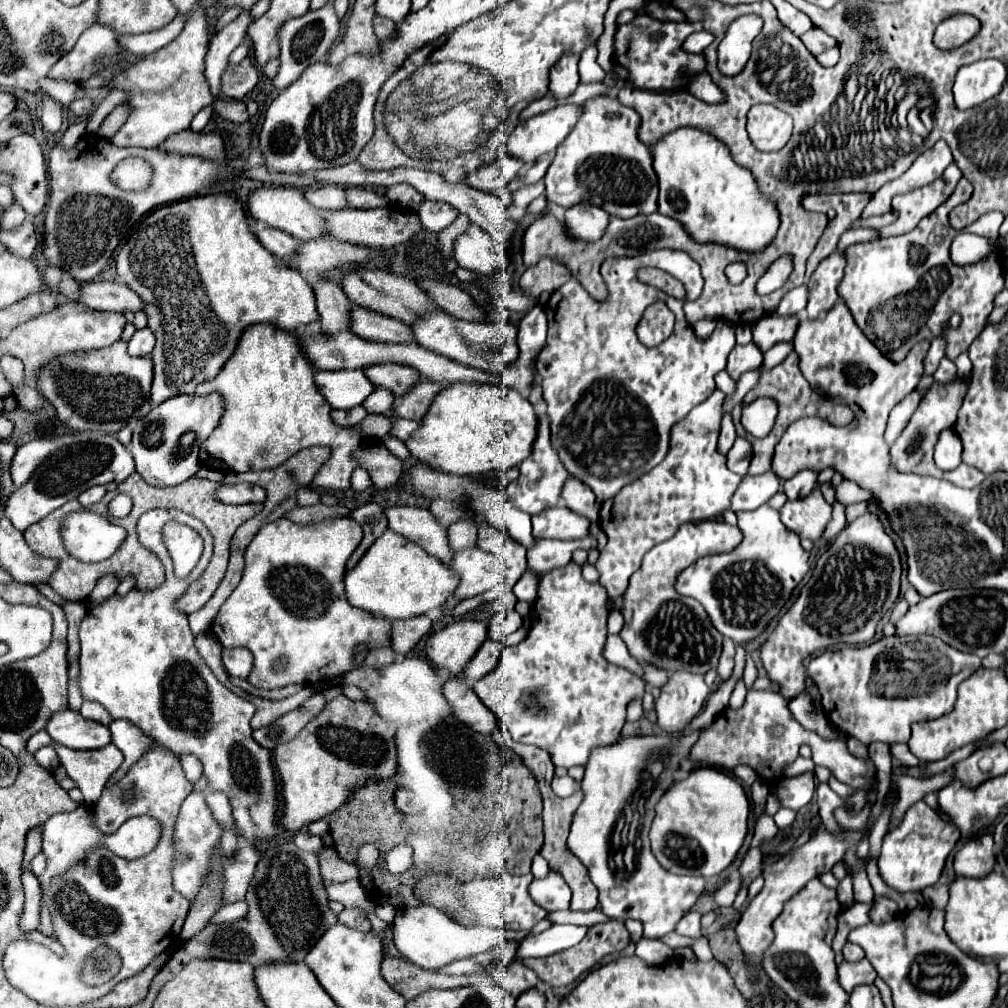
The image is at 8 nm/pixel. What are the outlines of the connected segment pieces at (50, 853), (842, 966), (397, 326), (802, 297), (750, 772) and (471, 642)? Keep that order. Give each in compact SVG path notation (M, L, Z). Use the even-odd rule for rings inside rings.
M81 805L79 809L75 809L73 813L61 813L61 815L53 815L45 825L43 825L43 853L47 857L47 869L45 873L39 877L43 889L45 885L49 885L51 877L55 877L57 873L63 873L65 869L73 867L79 859L85 857L85 853L89 849L95 849L97 845L89 845L95 843L101 837L101 833L97 833L93 821L91 821L91 811L89 807Z
M861 959L857 963L839 963L837 965L837 973L839 973L839 983L843 985L843 989L847 993L853 991L853 987L861 985L861 983L873 983L873 979L877 977L875 969L871 967L871 963L867 959Z
M353 307L349 309L349 325L355 335L361 339L369 341L381 341L381 343L413 343L413 335L409 333L409 325L363 309L363 307Z
M803 284L799 287L791 289L783 299L781 305L777 305L777 313L779 315L795 315L806 308L808 302L807 285Z
M745 764L736 766L733 770L733 775L738 779L745 790L759 778L756 771Z
M457 621L433 633L425 645L425 653L433 665L447 669L453 677L461 677L469 659L487 639L487 625L479 621Z

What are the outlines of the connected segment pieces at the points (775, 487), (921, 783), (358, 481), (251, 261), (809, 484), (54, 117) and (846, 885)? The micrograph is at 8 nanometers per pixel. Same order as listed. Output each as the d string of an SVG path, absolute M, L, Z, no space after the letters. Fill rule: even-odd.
M773 471L765 475L757 475L757 477L745 475L737 493L733 495L731 509L733 511L757 509L763 503L767 503L777 491L779 491L779 477Z
M951 769L939 773L939 775L933 775L929 779L915 779L915 777L891 777L897 786L898 801L894 806L889 830L897 827L905 812L911 805L915 805L917 801L921 801L927 793L935 793L939 789L943 789L945 785L949 785L949 781L953 781L953 775L951 775Z
M357 467L353 477L351 477L351 485L353 485L355 491L365 491L365 489L369 489L373 485L373 481L371 481L369 473L365 473L363 467Z
M223 193L197 195L151 211L137 223L115 263L123 283L141 297L143 311L149 319L147 327L157 337L151 353L151 401L155 405L177 393L193 393L199 383L211 381L235 353L247 327L271 323L277 329L295 333L299 325L319 321L311 285L253 239L243 205Z
M805 469L805 471L799 471L795 477L791 477L789 481L785 481L783 491L785 491L787 499L795 501L797 497L809 495L817 487L817 475L819 475L817 471Z
M45 97L45 107L43 107L43 129L49 131L49 133L57 133L59 127L61 127L61 123L63 123L63 107L61 107L57 101Z
M846 876L837 887L837 898L841 906L851 907L854 904L853 899L853 879Z

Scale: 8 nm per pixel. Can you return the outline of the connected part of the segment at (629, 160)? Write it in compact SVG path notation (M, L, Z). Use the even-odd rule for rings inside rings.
M601 95L585 101L577 125L557 149L543 177L547 201L565 209L581 203L595 205L621 219L651 215L657 209L657 177L651 167L649 147L637 139L637 125L637 113L617 99Z

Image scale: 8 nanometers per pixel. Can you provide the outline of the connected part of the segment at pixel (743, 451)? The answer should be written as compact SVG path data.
M737 437L735 439L735 445L731 447L731 451L727 453L727 467L737 473L737 475L745 475L747 473L747 467L749 467L749 461L751 461L751 445Z

